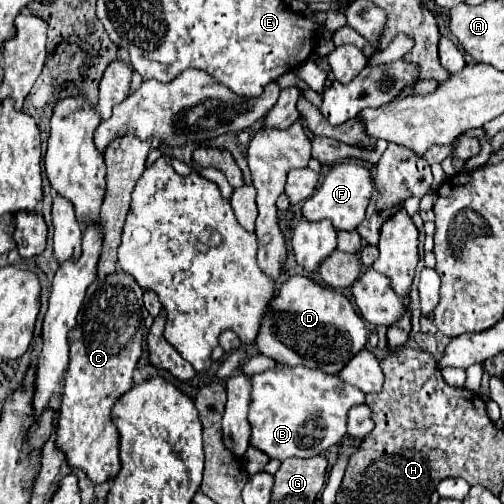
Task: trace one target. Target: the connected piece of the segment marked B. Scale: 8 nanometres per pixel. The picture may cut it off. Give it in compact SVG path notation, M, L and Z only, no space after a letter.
M277 362L275 368L251 376L251 402L247 414L251 424L249 446L279 462L287 458L311 458L325 454L347 436L349 408L363 402L365 394L355 386L341 382L335 374L329 376L323 370L285 366Z

